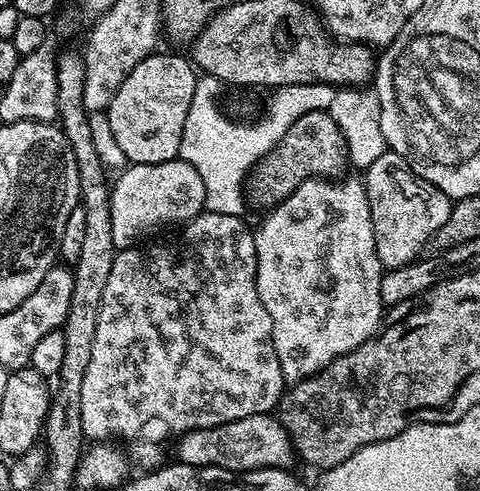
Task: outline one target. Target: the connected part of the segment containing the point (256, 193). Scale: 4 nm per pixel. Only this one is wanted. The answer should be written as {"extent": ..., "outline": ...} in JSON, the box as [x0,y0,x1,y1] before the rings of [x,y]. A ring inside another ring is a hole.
{"extent":[245,111,348,209],"outline":[[[310,111],[293,125],[277,141],[277,145],[272,149],[262,161],[257,164],[247,177],[245,184],[245,199],[248,204],[262,209],[270,209],[277,206],[297,185],[301,185],[310,179],[325,179],[335,177],[340,174],[343,166],[348,166],[347,148],[344,144],[343,135],[328,111]]]}

